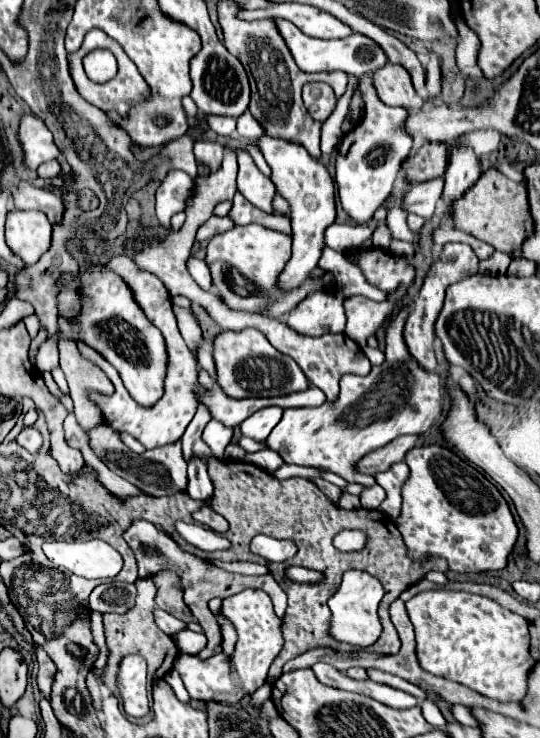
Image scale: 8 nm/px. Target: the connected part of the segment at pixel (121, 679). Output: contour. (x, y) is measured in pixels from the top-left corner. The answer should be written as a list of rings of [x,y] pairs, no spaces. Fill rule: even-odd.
[[[129,654],[119,662],[117,686],[127,716],[141,718],[149,713],[147,694],[147,662],[137,654]]]

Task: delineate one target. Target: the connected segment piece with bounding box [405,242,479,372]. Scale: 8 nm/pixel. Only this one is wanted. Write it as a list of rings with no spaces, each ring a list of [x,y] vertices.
[[[457,242],[445,244],[441,248],[441,256],[437,256],[437,260],[431,264],[429,274],[427,274],[423,286],[421,286],[421,292],[415,298],[413,306],[411,306],[411,314],[409,314],[407,324],[405,324],[405,342],[407,342],[407,348],[409,348],[411,356],[429,372],[433,372],[435,364],[437,364],[435,348],[433,348],[433,342],[435,342],[433,324],[435,324],[435,320],[437,320],[437,316],[441,312],[445,290],[447,290],[447,286],[477,274],[477,264],[479,264],[479,258],[467,244],[457,244]]]

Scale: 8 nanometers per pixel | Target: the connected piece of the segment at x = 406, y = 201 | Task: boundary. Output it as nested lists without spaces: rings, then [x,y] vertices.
[[[435,178],[435,180],[427,180],[427,182],[419,182],[409,186],[405,192],[397,194],[391,192],[389,200],[385,200],[383,208],[391,210],[391,208],[403,208],[405,212],[423,216],[425,220],[429,220],[439,204],[441,192],[443,192],[443,178]]]

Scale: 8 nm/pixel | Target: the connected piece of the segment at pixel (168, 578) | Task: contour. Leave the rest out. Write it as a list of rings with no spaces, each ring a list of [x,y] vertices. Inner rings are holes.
[[[161,570],[153,576],[153,582],[157,586],[157,596],[155,596],[157,606],[169,612],[171,616],[177,616],[183,622],[193,622],[191,612],[183,604],[183,592],[179,586],[179,578],[171,570]]]

